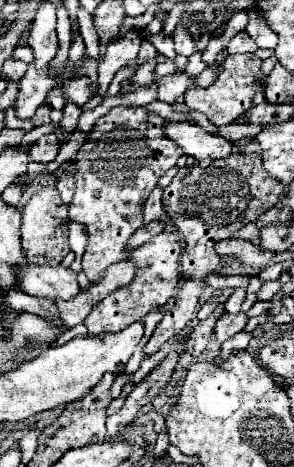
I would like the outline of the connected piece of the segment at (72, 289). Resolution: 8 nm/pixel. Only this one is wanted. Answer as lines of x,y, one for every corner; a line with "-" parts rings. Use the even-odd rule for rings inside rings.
26,265
18,273
18,279
20,279
20,287
28,295
40,295
50,301
56,301
56,299
68,301
80,293
76,273
62,265
58,267

